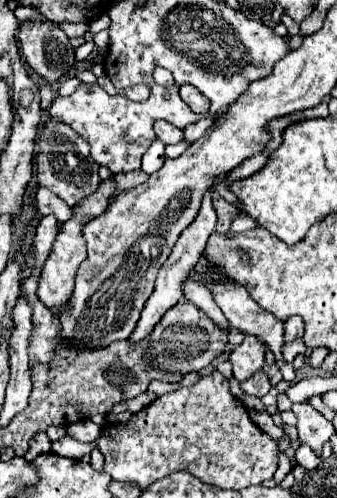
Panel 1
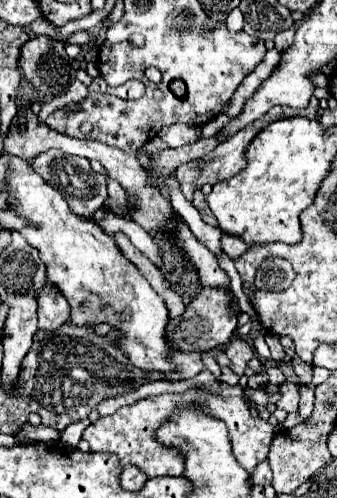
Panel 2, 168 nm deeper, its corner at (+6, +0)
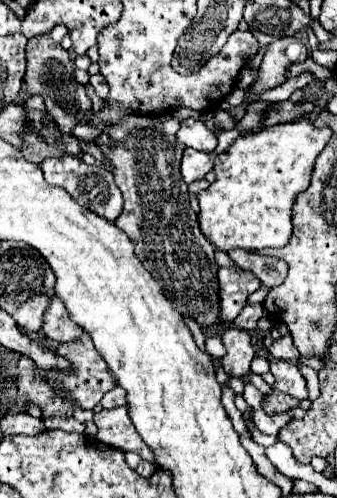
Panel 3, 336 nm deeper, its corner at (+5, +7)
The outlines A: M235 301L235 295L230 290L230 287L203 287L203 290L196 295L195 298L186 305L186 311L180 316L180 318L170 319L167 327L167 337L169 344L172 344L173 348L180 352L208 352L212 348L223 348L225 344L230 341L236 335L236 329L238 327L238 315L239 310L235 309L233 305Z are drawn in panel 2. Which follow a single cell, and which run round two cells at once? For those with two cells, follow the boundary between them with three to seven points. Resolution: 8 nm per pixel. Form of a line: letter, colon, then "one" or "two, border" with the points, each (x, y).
A: one

